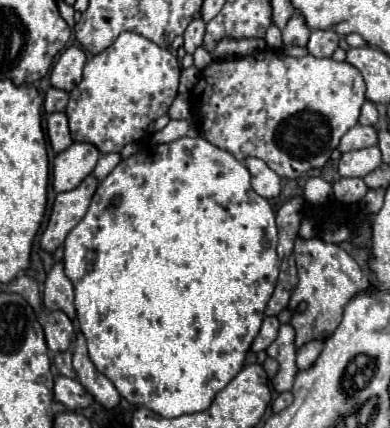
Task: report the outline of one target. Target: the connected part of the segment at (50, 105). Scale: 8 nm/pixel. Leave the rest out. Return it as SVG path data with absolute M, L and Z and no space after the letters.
M50 87L46 93L46 101L44 101L44 109L46 113L62 113L66 111L66 103L68 103L68 93Z

